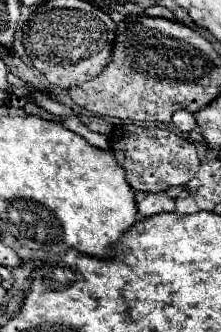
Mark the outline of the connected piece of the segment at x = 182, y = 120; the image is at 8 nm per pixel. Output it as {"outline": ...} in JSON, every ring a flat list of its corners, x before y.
{"outline":[[177,110,173,114,173,124,181,130,181,132,191,132,197,128,197,122,195,122,195,116,187,110]]}

